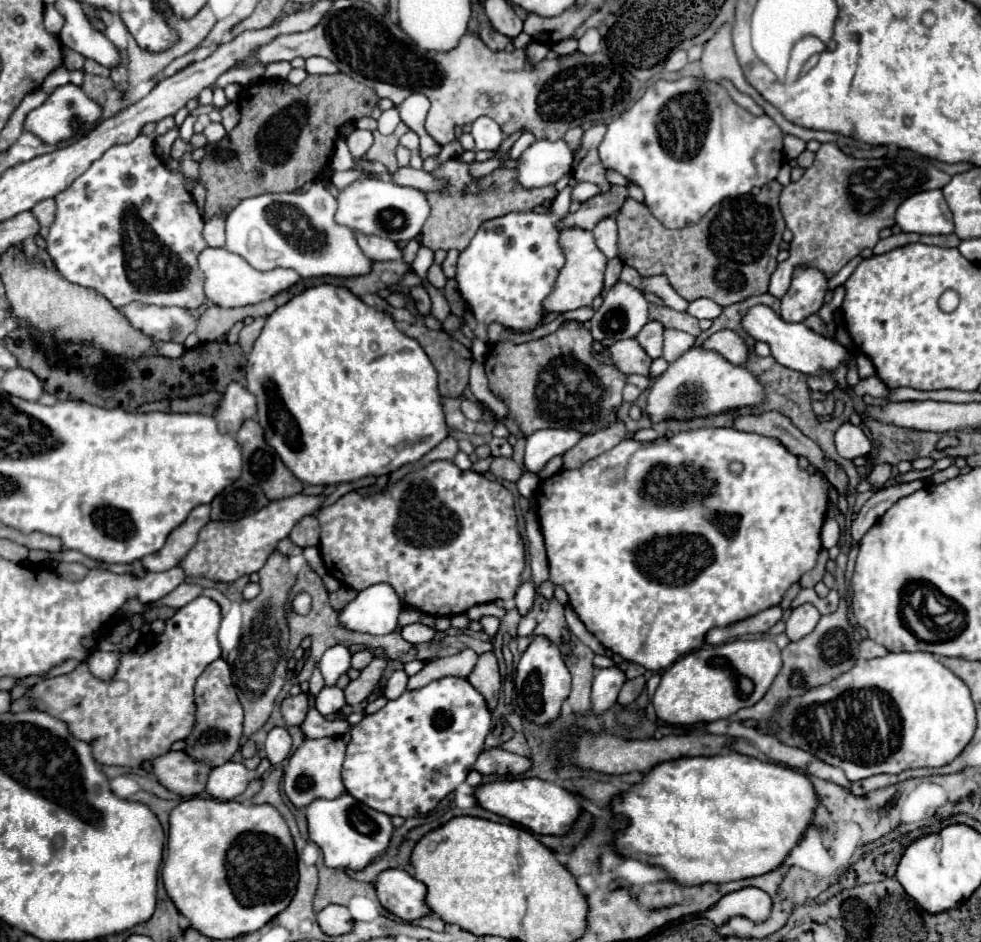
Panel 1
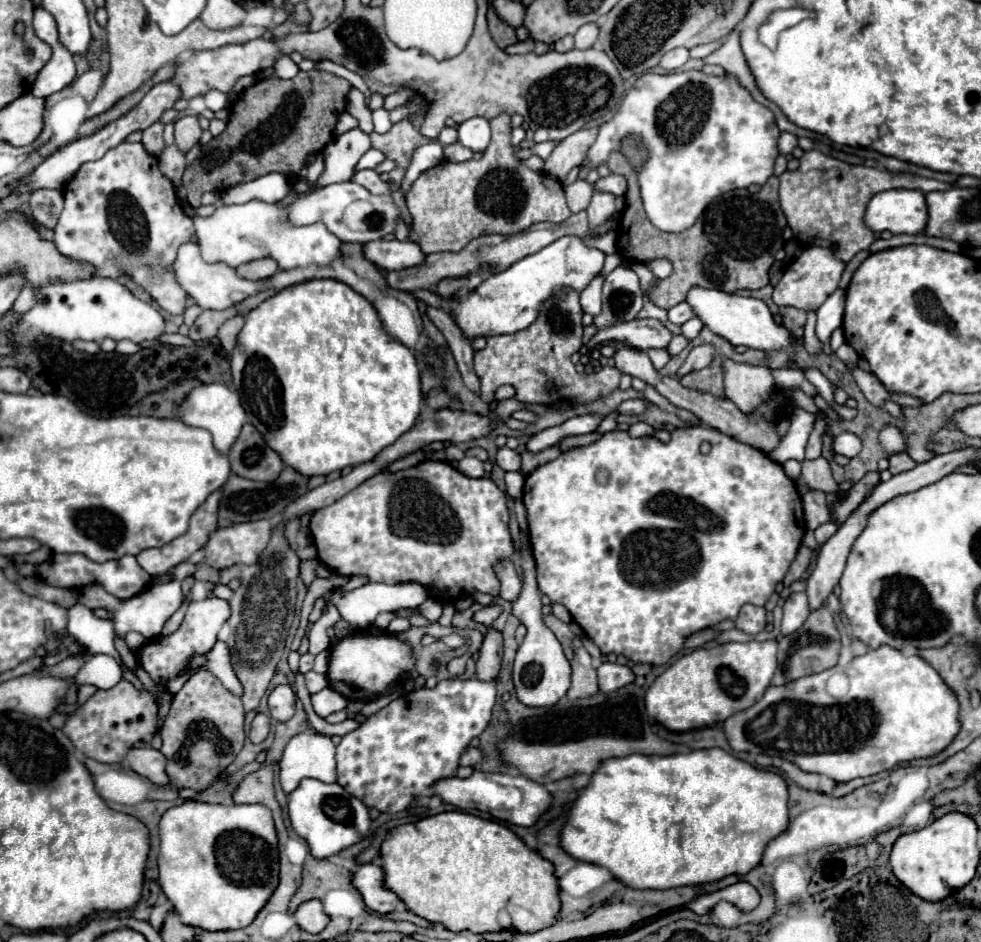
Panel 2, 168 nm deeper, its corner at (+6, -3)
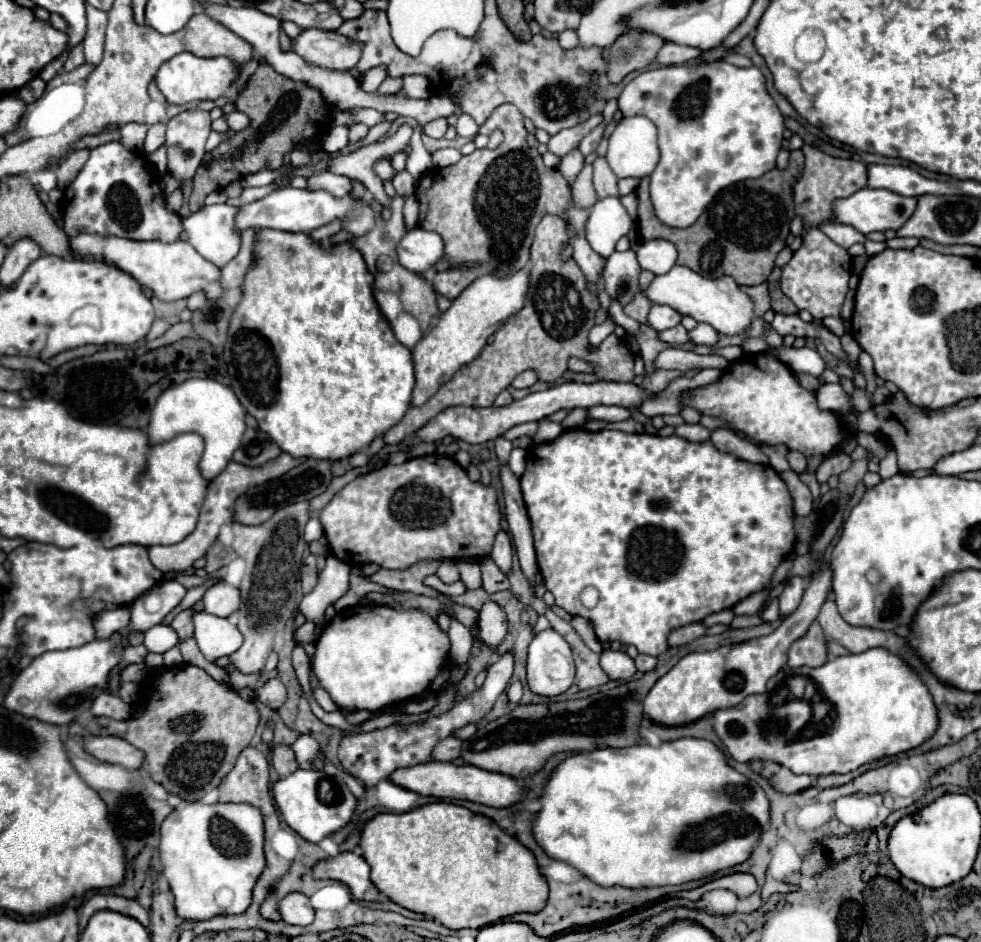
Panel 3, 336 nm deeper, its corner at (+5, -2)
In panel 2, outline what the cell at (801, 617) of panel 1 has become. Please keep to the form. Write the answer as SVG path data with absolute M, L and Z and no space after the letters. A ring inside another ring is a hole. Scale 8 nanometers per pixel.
M790 593L790 597L784 601L784 617L782 617L782 635L790 635L796 629L802 627L806 617L810 615L806 593Z

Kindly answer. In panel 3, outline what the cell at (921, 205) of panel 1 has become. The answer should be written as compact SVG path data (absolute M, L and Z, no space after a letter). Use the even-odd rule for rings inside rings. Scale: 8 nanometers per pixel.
M861 188L859 192L855 192L849 198L841 198L835 200L833 204L833 214L835 220L841 224L851 224L853 228L857 228L861 234L869 234L869 232L885 232L885 230L899 230L915 212L917 206L917 198L909 198L909 196L901 196L895 194L891 190L875 190L875 188Z

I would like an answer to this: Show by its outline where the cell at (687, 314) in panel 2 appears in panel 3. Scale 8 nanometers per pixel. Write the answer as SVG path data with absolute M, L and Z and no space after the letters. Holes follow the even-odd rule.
M653 306L649 312L649 326L653 330L667 330L681 322L681 314L671 306Z

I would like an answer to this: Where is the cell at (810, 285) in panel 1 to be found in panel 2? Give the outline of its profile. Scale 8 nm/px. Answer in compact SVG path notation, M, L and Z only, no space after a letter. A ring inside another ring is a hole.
M812 245L812 247L804 249L800 253L800 257L790 263L790 267L784 273L784 277L774 287L774 303L780 305L780 307L782 305L790 305L790 307L804 309L804 311L816 311L838 289L838 283L840 283L840 277L844 273L844 267L846 267L846 263L840 261L832 253L832 249L828 249L828 247Z

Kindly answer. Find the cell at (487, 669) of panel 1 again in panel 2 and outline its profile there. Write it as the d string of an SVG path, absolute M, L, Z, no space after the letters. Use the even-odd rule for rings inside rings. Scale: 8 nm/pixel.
M488 629L484 635L484 643L480 647L480 657L476 661L476 677L482 681L490 681L498 677L502 661L502 633L496 629Z

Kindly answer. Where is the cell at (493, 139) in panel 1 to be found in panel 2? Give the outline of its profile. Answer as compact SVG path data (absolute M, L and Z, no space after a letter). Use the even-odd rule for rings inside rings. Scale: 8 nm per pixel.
M472 117L460 123L460 143L472 151L484 151L490 143L490 123L484 117Z

